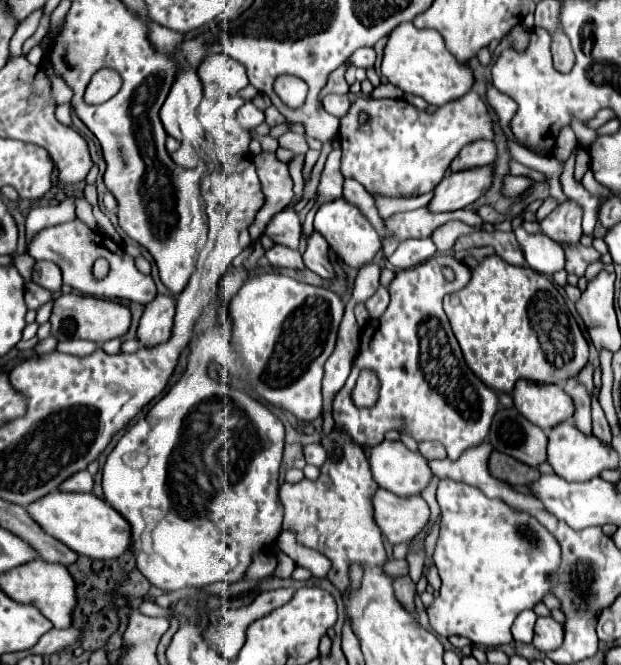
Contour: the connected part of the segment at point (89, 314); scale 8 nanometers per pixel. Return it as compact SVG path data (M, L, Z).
M71 292L71 294L61 294L59 298L53 300L53 310L51 310L49 324L51 324L51 336L55 340L81 338L81 340L91 340L95 344L103 344L111 338L123 336L129 330L131 312L123 304Z

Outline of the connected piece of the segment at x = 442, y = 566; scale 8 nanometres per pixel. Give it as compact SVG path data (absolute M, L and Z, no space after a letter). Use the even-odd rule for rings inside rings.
M443 478L437 488L441 506L441 532L435 546L435 566L443 580L439 596L427 606L431 628L439 636L465 636L477 646L501 646L513 640L511 624L523 610L533 610L545 594L551 594L549 574L561 564L561 546L537 520L525 512L513 512L505 502L483 496L479 488Z

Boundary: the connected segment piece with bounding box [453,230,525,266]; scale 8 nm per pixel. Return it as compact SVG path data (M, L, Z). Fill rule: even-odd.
M481 230L481 232L475 232L471 236L461 236L461 238L457 238L457 242L453 246L453 252L461 254L467 248L479 248L479 246L493 246L495 252L505 262L515 264L515 266L525 266L523 250L521 250L519 242L515 240L513 232L499 232L499 230L487 232L487 230Z

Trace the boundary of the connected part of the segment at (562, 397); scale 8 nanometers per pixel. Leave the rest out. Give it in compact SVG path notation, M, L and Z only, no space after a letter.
M517 380L511 398L515 408L545 432L573 416L573 400L563 392L559 384Z

